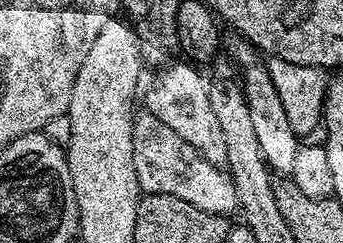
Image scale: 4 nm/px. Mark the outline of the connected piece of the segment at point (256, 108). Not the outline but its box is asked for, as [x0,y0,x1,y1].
[226,38,301,178]

